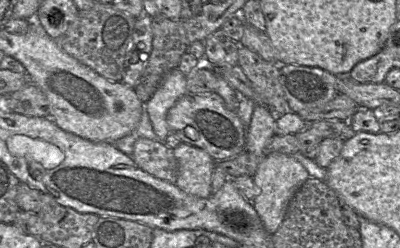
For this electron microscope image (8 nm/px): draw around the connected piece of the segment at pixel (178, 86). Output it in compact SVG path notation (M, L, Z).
M174 69L163 77L152 97L144 103L153 131L160 142L169 135L166 120L169 109L186 94L186 76Z

